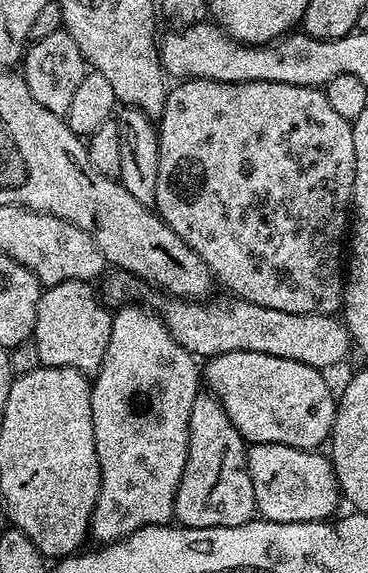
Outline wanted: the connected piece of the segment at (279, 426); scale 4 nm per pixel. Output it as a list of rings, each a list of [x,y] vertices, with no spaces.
[[[258,352],[219,354],[203,364],[204,387],[216,396],[235,430],[249,444],[320,449],[330,439],[337,413],[335,392],[321,376],[320,368]]]

